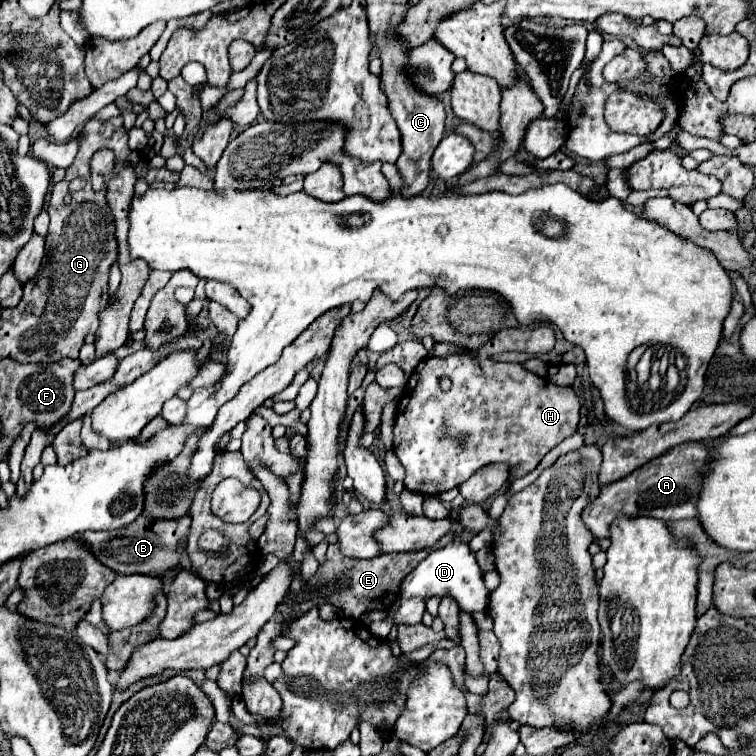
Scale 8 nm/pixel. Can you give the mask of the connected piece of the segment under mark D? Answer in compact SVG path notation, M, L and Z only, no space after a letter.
M454 540L452 544L434 550L426 560L422 560L406 578L404 584L400 584L400 600L408 600L408 598L424 598L428 600L430 596L452 596L458 606L468 612L484 612L488 608L488 596L490 592L484 586L482 580L482 570L476 564L474 552L468 548L466 542L458 542Z

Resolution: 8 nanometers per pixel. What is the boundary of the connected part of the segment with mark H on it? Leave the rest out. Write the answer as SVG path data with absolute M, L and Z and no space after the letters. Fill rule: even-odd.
M546 326L508 328L498 332L478 352L466 352L462 356L446 358L430 356L416 366L404 388L404 394L398 404L400 408L394 420L394 454L400 458L406 470L404 484L408 490L424 496L438 496L450 488L460 486L478 468L492 462L508 464L508 482L512 482L530 474L548 450L558 446L568 436L576 434L580 420L580 400L576 398L572 388L556 386L550 380L524 370L520 364L498 362L492 358L498 352L524 352L524 346L534 346L534 352L550 352L554 348L554 330ZM440 376L448 376L452 380L450 392L440 390Z

